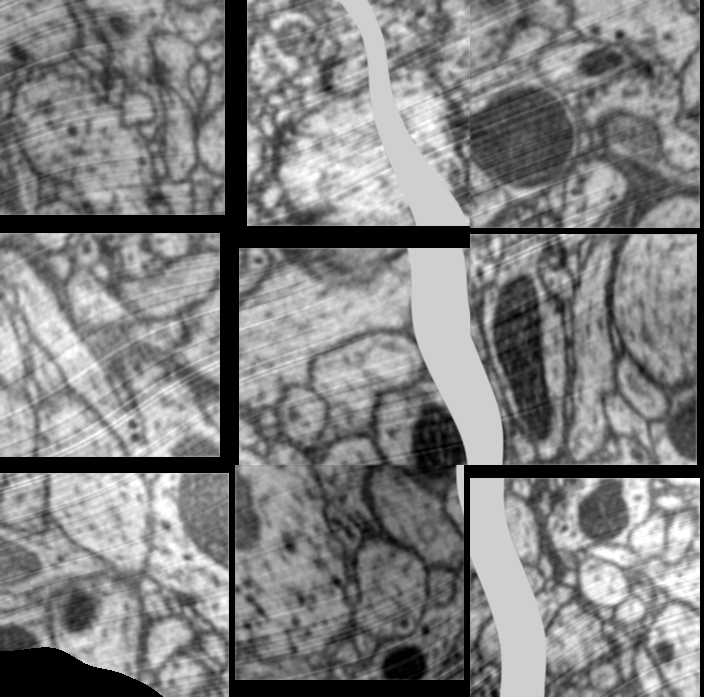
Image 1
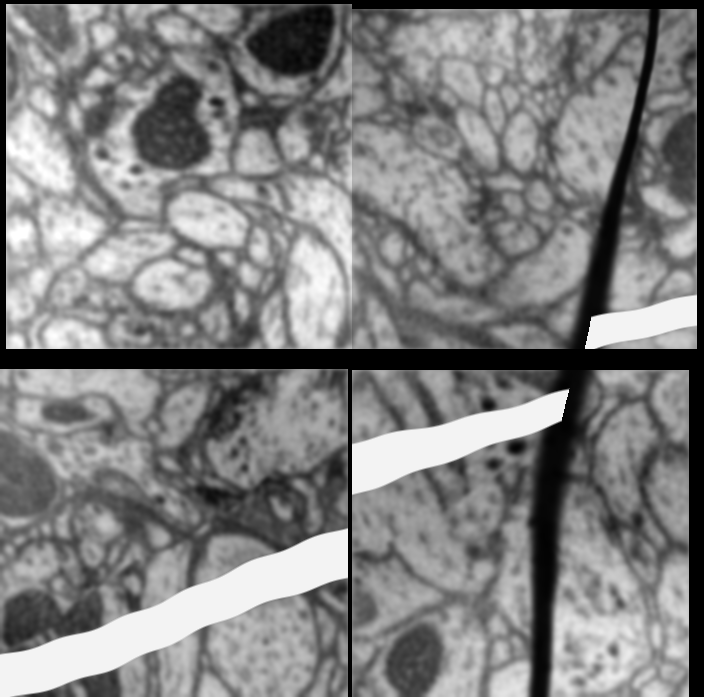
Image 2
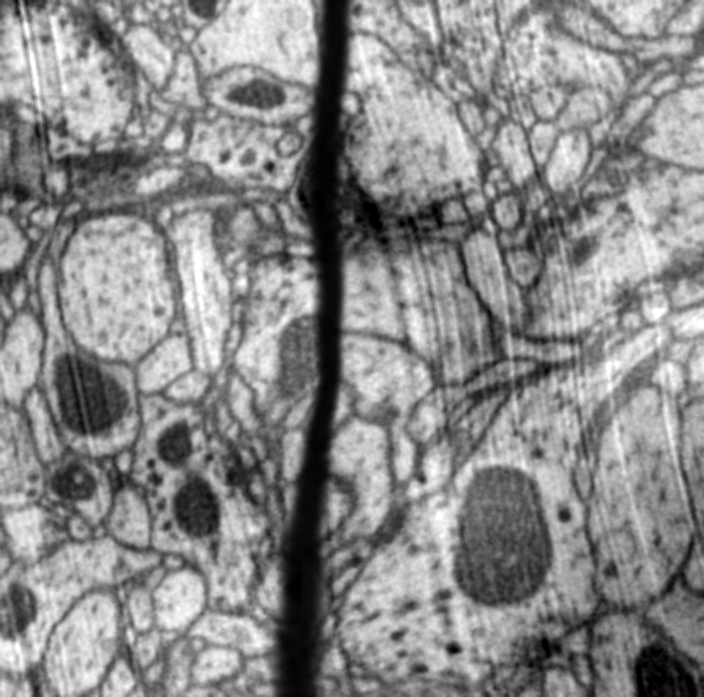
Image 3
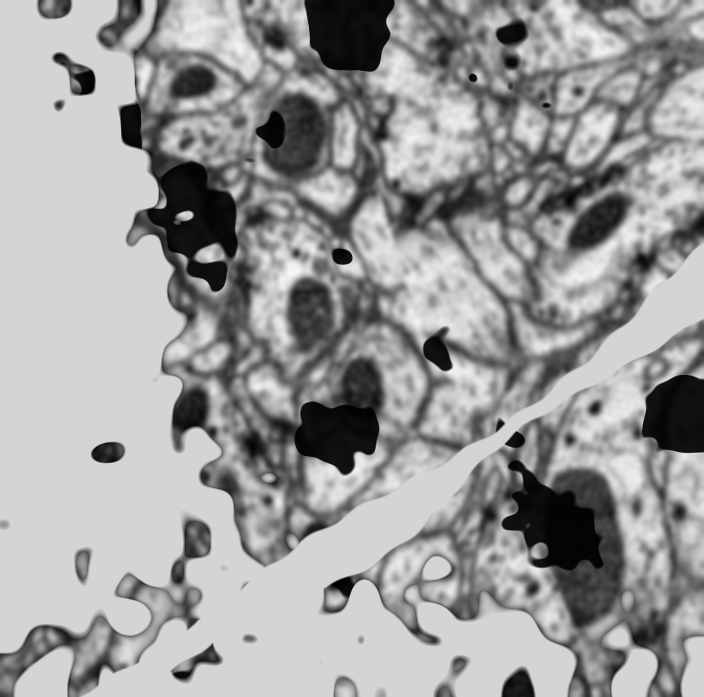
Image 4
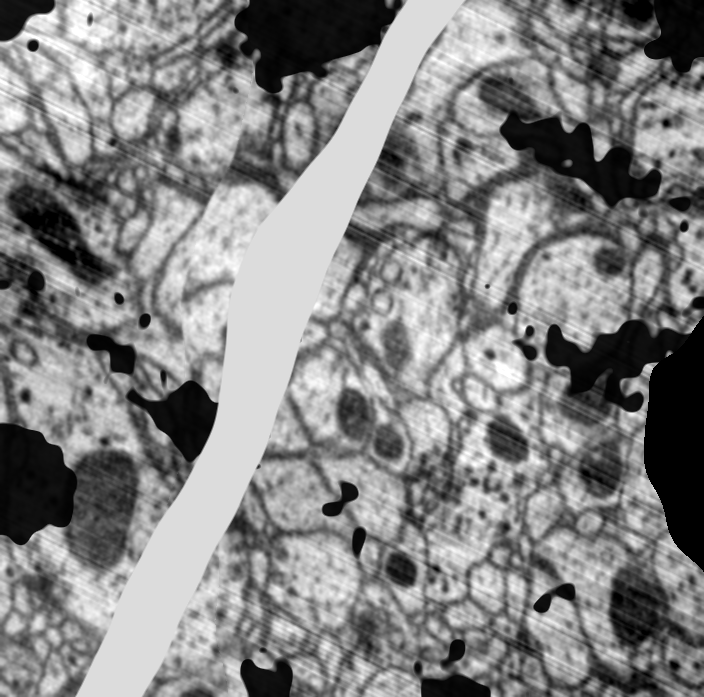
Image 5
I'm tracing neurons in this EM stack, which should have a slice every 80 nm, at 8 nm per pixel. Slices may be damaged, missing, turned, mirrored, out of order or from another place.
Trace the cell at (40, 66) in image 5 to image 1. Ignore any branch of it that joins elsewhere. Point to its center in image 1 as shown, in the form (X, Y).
(174, 54)

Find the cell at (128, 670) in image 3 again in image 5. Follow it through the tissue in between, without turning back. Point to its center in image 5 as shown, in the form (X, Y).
(533, 674)

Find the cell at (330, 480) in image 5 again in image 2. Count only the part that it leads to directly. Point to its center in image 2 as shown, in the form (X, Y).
(33, 144)

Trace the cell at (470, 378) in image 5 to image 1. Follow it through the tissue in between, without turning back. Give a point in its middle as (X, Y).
(625, 421)

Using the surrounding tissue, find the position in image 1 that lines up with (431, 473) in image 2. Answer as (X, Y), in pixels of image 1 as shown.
(110, 415)

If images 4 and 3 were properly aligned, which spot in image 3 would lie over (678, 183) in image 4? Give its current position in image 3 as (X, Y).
(662, 216)

